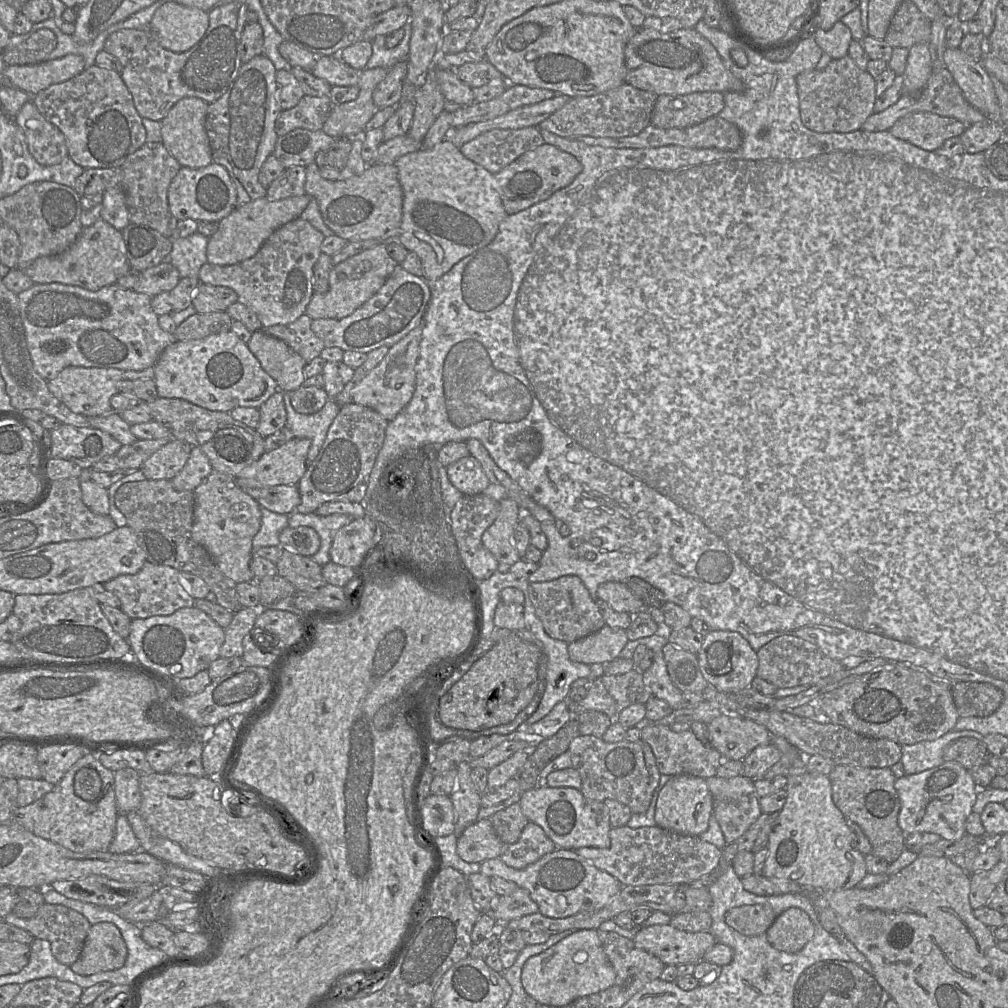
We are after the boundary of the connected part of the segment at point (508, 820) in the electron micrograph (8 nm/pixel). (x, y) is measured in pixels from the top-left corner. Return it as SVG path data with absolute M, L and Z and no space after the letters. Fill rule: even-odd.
M514 803L489 817L493 828L504 844L517 842L521 833L529 822L523 814L520 803Z

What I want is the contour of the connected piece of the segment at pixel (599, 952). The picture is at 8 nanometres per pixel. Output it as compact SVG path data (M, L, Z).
M596 929L572 932L545 951L531 956L523 966L521 981L526 993L541 1004L565 1006L572 1001L612 986L615 971Z

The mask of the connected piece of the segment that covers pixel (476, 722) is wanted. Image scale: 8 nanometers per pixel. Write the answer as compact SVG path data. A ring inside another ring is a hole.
M496 629L496 644L439 699L438 719L447 727L480 731L510 723L531 701L537 686L541 646L522 639L509 629Z

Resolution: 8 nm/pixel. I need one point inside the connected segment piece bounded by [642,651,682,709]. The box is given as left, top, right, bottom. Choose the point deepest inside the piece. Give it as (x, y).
(656, 678)

